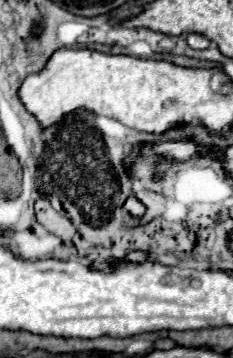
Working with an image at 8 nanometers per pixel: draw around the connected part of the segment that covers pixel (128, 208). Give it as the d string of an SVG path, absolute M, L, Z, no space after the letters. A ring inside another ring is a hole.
M132 195L132 197L128 197L128 199L124 201L122 211L124 211L124 215L130 215L130 217L138 217L138 219L140 219L140 217L146 213L146 207Z

